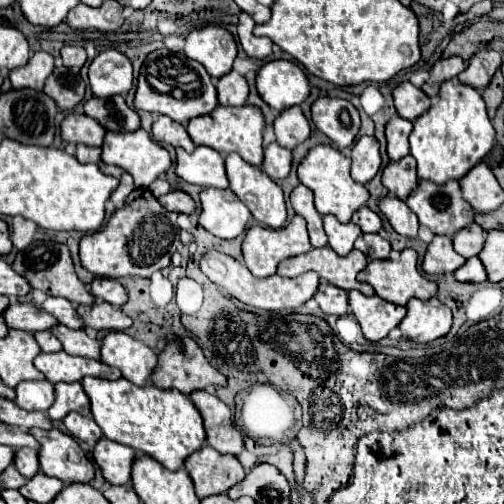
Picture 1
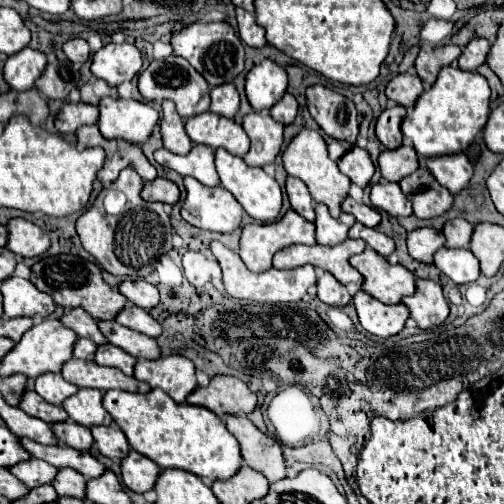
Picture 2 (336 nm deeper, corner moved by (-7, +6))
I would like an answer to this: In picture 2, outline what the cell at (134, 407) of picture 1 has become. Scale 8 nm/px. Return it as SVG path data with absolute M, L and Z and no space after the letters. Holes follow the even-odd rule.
M152 388L146 394L124 390L104 392L104 408L126 434L130 446L154 460L160 468L182 468L200 476L206 484L218 478L230 478L242 464L236 438L226 430L224 422L208 408L176 404L168 394Z

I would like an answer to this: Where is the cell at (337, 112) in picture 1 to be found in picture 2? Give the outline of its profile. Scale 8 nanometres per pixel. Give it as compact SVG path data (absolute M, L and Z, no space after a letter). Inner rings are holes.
M310 86L306 90L306 100L312 118L328 136L350 144L356 142L360 124L352 100L324 86Z

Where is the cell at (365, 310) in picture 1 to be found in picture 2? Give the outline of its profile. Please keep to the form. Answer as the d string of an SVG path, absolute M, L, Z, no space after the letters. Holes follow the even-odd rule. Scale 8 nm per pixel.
M362 290L354 294L354 306L362 328L378 338L390 338L398 334L408 320L408 308L402 302L394 306L382 304Z

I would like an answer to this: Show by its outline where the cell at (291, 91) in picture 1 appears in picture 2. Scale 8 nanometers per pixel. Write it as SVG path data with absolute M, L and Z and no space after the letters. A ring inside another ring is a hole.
M262 60L246 76L246 96L256 112L272 108L288 88L286 70L274 60Z

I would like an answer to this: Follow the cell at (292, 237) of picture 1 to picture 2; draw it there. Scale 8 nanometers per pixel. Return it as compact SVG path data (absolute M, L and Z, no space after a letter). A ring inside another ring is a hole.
M288 210L276 222L268 222L268 224L252 222L252 224L246 224L242 228L242 236L240 236L240 258L244 260L244 264L252 272L266 272L266 270L272 268L274 254L278 250L286 248L286 246L292 246L292 244L316 244L316 230L314 230L314 224L304 220L302 216L298 216L298 212Z

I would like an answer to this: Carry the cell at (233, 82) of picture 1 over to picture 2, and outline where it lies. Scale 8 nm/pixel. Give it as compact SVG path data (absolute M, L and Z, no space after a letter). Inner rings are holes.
M232 82L212 88L210 90L210 98L212 98L210 110L214 114L226 116L226 118L234 118L236 112L240 110L240 94L238 94L238 90L236 90L236 86Z

